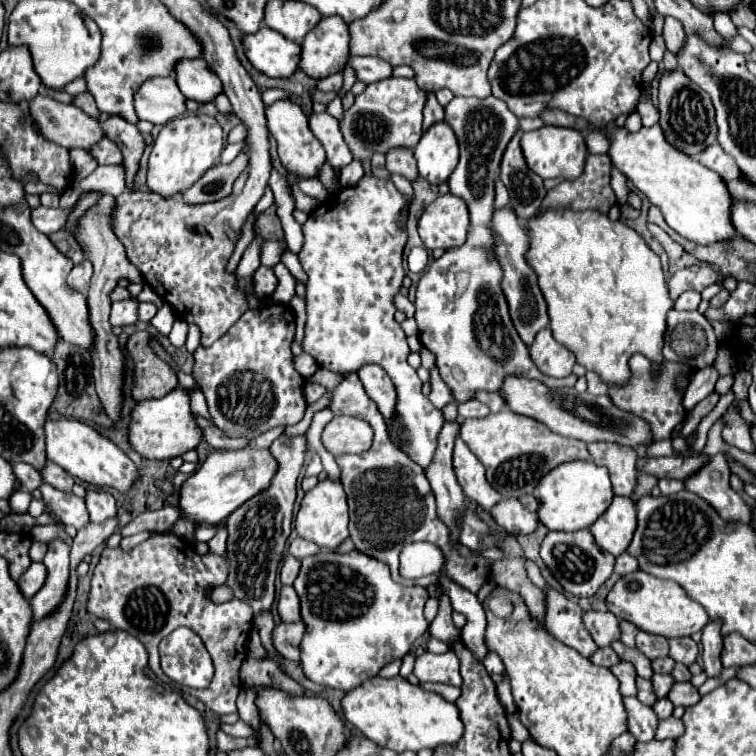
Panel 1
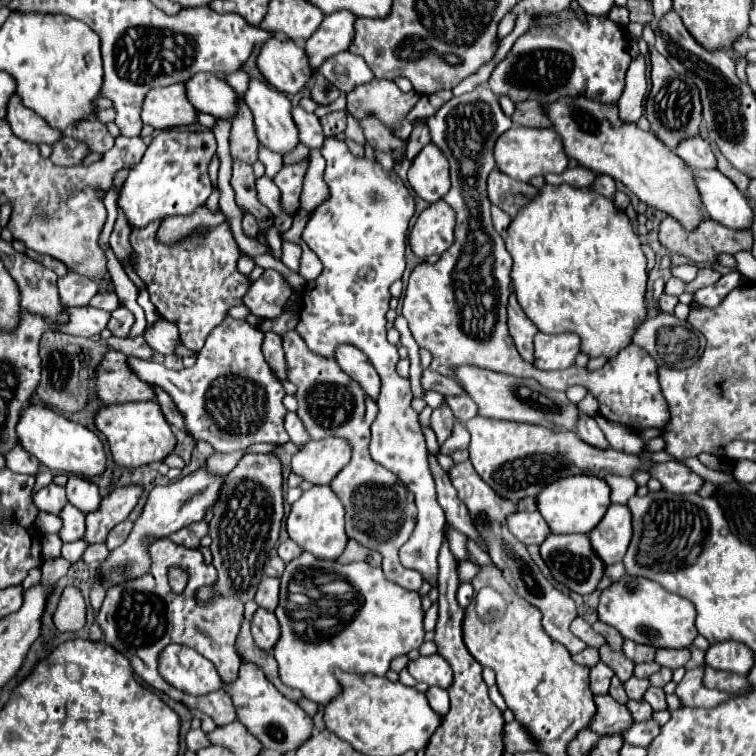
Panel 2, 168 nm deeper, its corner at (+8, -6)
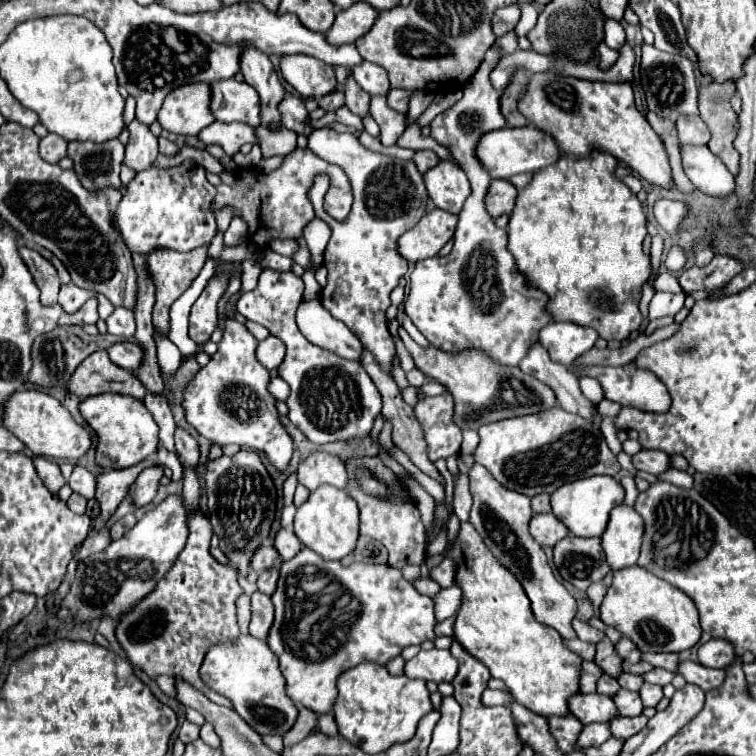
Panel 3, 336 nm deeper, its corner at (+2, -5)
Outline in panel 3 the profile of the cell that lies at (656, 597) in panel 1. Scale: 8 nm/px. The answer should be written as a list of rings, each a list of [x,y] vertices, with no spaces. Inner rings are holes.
[[[639,565],[613,573],[613,583],[599,607],[599,617],[639,645],[639,651],[681,653],[701,639],[699,611],[693,599]]]

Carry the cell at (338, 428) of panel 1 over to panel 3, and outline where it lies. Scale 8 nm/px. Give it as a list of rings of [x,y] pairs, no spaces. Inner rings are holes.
[[[313,453],[299,463],[297,479],[309,491],[315,491],[323,483],[329,483],[337,489],[345,489],[347,487],[347,469],[343,467],[343,461],[335,455]]]

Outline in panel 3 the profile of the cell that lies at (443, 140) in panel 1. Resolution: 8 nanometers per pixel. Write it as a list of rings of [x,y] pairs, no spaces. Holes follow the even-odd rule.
[[[441,161],[425,175],[425,185],[431,201],[453,215],[459,215],[465,199],[471,195],[471,185],[463,169],[453,165],[451,161]]]

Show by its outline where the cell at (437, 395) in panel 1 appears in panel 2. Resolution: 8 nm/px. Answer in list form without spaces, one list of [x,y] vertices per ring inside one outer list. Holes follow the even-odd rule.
[[[447,402],[433,410],[433,414],[431,414],[431,428],[437,434],[437,442],[439,444],[443,444],[449,438],[449,434],[453,430],[453,424],[455,424],[455,416],[453,416],[451,408],[447,406]]]

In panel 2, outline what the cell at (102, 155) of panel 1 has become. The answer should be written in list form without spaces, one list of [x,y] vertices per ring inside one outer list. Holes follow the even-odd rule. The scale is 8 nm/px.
[[[63,136],[61,142],[53,144],[53,154],[51,160],[59,166],[75,166],[75,164],[83,164],[83,160],[89,156],[89,148],[85,148],[85,144],[77,144],[77,140],[73,140],[71,136]]]

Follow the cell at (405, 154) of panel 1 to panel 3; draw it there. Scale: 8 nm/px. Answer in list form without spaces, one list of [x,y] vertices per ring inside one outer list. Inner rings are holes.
[[[347,71],[347,81],[343,85],[343,95],[345,95],[345,105],[347,105],[349,111],[353,111],[359,117],[369,113],[369,95],[355,83],[351,71]]]

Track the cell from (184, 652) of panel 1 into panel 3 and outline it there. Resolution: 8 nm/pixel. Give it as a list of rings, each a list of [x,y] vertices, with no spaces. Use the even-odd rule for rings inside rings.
[[[239,635],[235,641],[215,643],[209,647],[199,673],[213,691],[225,695],[233,703],[233,709],[259,735],[283,735],[293,727],[297,709],[285,693],[285,679],[279,671],[279,659],[265,641],[255,639],[253,635]]]

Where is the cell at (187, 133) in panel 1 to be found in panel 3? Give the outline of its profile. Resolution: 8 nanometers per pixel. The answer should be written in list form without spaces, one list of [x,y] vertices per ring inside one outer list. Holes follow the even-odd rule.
[[[193,161],[171,169],[151,167],[147,171],[139,171],[137,177],[129,181],[117,205],[113,223],[131,253],[147,257],[157,249],[179,253],[191,251],[211,243],[217,233],[215,215],[211,213],[215,191],[217,189],[205,177],[205,169]]]

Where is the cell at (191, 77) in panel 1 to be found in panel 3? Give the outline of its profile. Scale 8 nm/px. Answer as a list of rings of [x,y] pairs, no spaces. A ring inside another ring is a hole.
[[[235,79],[211,83],[211,111],[217,121],[247,123],[251,127],[259,125],[259,95],[257,91]]]

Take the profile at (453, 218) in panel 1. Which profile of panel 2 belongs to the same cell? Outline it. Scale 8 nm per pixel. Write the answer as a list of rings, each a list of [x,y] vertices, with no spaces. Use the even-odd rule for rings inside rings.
[[[439,200],[417,216],[409,232],[409,246],[421,258],[443,254],[453,244],[453,228],[455,212],[447,202]]]

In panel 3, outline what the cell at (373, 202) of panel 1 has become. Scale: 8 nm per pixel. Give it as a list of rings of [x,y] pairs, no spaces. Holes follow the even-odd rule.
[[[331,127],[313,129],[307,137],[307,147],[329,163],[337,163],[345,169],[353,187],[353,207],[347,219],[337,221],[323,209],[323,197],[329,189],[329,177],[317,175],[309,189],[309,199],[315,215],[323,219],[333,235],[325,249],[323,265],[329,271],[327,287],[321,291],[323,305],[341,319],[349,331],[353,331],[365,349],[369,349],[379,361],[381,369],[391,373],[391,359],[395,347],[387,329],[385,309],[391,305],[391,291],[399,279],[407,273],[407,261],[397,253],[397,239],[409,231],[427,209],[427,189],[423,175],[417,171],[413,159],[401,161],[383,153],[365,149],[351,133],[337,133]]]

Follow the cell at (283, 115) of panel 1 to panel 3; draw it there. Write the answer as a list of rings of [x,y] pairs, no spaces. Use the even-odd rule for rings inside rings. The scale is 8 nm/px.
[[[247,47],[247,51],[243,51],[241,55],[239,69],[245,77],[245,83],[253,85],[261,97],[261,125],[269,127],[271,123],[279,123],[281,115],[277,111],[277,105],[281,103],[285,89],[269,57],[261,51],[255,51],[255,47]]]

